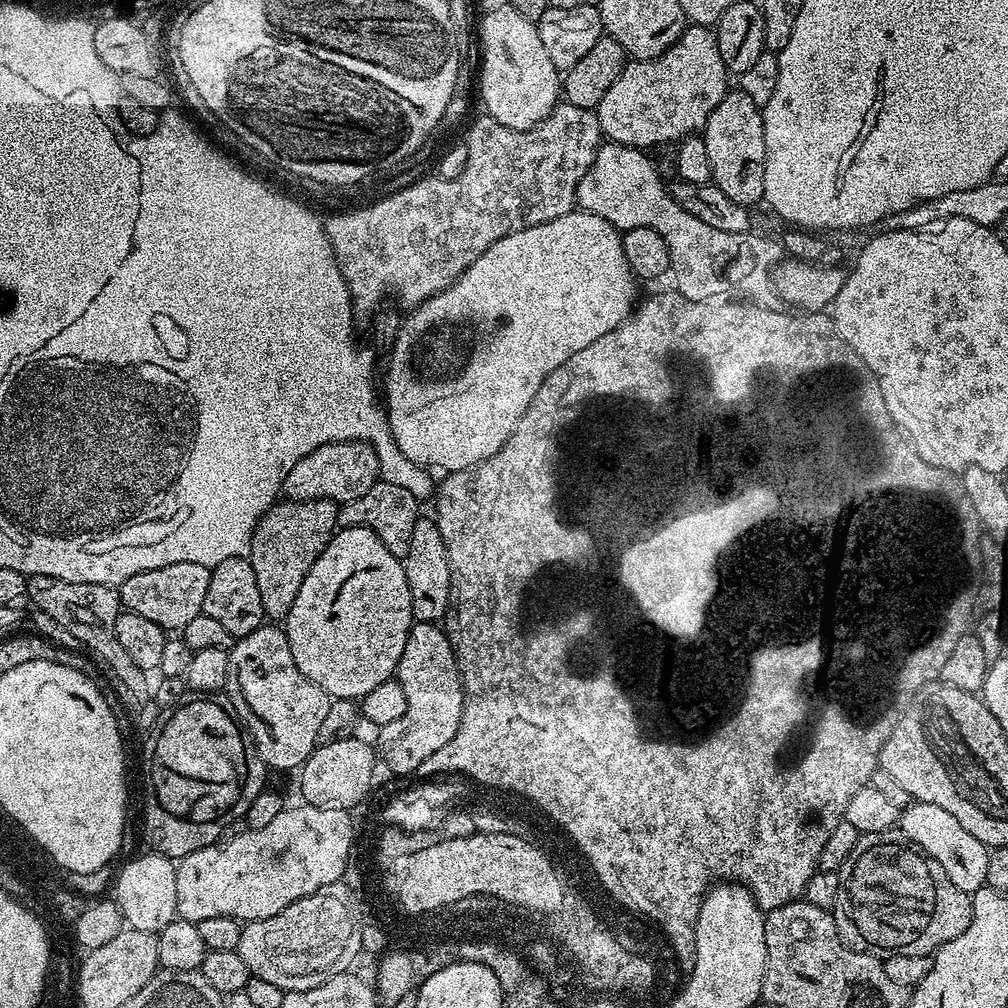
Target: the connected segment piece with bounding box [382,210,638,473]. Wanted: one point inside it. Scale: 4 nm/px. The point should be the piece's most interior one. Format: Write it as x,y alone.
465,364

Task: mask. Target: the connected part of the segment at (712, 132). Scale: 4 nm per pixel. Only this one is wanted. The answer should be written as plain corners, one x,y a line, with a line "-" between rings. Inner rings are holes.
729,90
714,106
714,114
706,122
702,130
706,142
706,155
710,157
710,170
712,171
711,183
726,194
734,202
745,206
761,203
764,200
764,187
766,186
766,142
764,141
764,113
761,105
753,102
745,92

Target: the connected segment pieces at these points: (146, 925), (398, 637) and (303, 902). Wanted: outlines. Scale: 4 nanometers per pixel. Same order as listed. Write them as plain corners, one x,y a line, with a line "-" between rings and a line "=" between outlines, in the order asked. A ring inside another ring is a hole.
145,852
133,857
120,871
113,887
113,895
121,916
134,929
159,933
176,918
177,874
175,863
160,853
=
340,528
333,532
314,566
310,566
310,574
306,574
302,590
298,590
298,598
294,598
294,606
290,606
290,614
283,620
282,627
290,642
290,654
294,654
294,662
305,678
314,682
314,686
322,686
333,700
359,701
370,694
374,686
382,686
382,682
395,677
413,623
403,559
390,554
374,530
=
348,882
327,884
314,894
298,898
270,918
247,921
236,951
249,973
278,986
284,993
322,986
339,974
336,969
336,936
344,936
342,926
350,926

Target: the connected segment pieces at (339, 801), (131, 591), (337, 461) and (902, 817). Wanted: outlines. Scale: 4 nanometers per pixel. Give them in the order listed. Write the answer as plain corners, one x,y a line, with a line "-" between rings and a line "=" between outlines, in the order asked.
360,739
330,740
313,750
298,769
303,803
319,808
352,810
355,804
363,802
364,795
372,788
372,775
376,772
378,756
373,745
371,748
366,741
=
174,562
170,566
158,566
158,570
142,570
142,574
127,576
118,586
121,605
134,614
142,614
142,618
150,618
150,622
158,622
165,630
184,628
196,619
201,619
206,602
206,589
210,586
211,568
198,566
198,562
=
347,440
342,444
318,446
290,474
286,474
283,495
290,500
333,500
336,505
362,498
370,486
381,479
380,463
375,450
366,443
=
912,802
899,813
899,830
909,836
907,839
925,856
934,858
942,870
946,870
946,878
958,886
958,890
969,894
977,892
978,889
986,885
986,862
988,861
988,849
985,844
978,842
974,834
969,834
961,824
958,818
953,818
942,810
942,806
933,804
921,804

